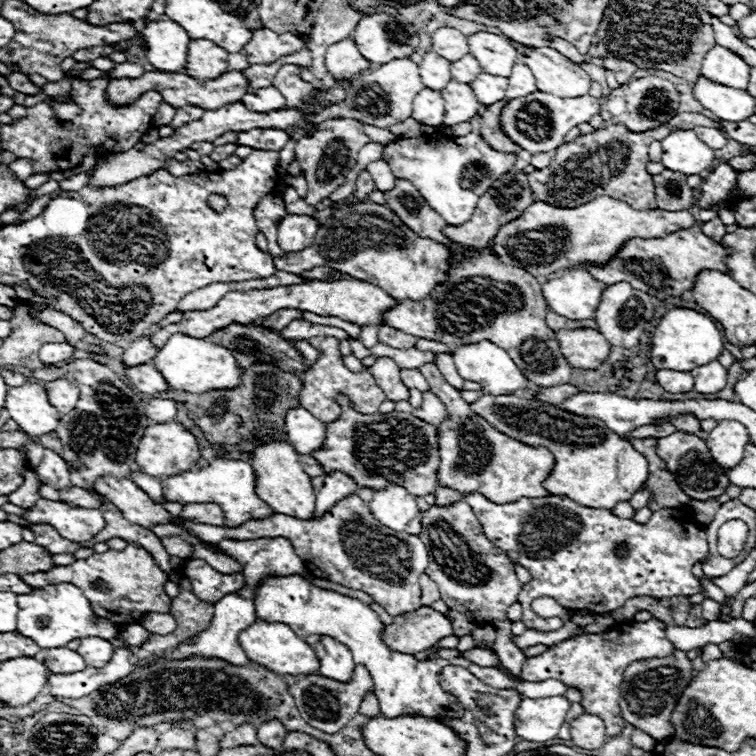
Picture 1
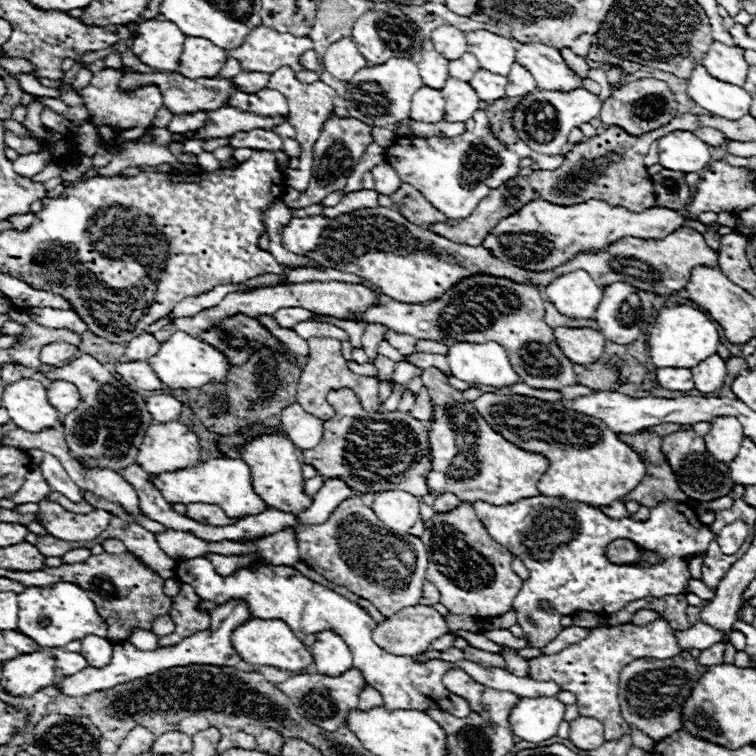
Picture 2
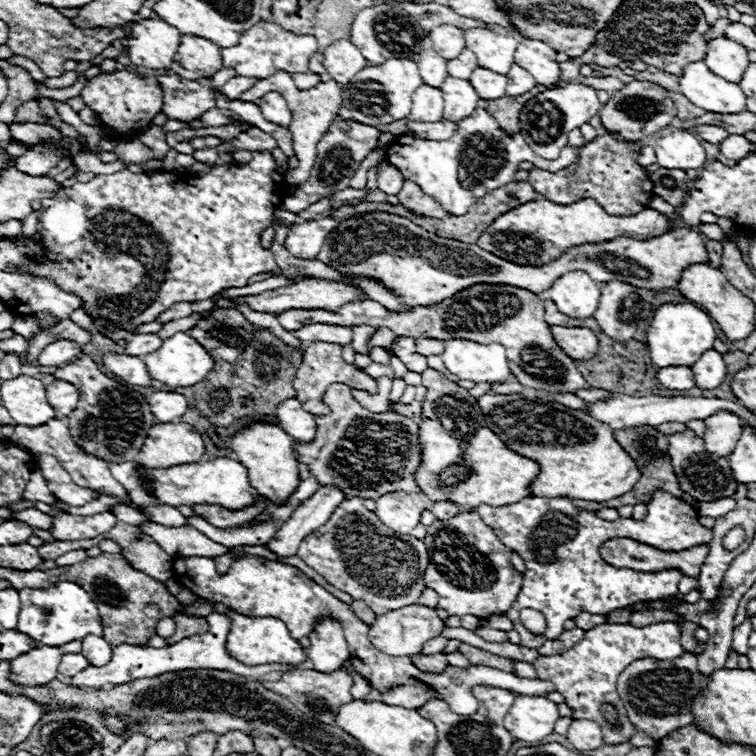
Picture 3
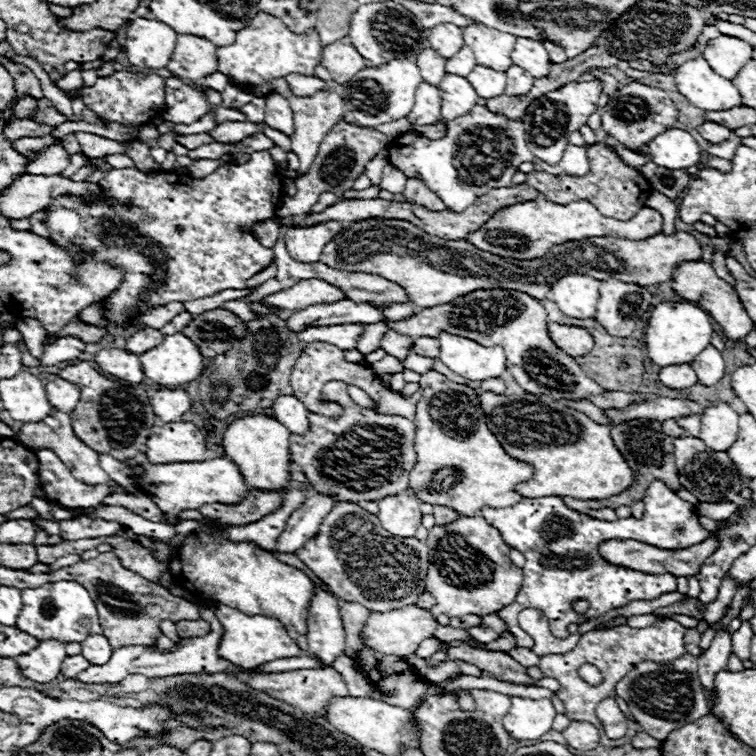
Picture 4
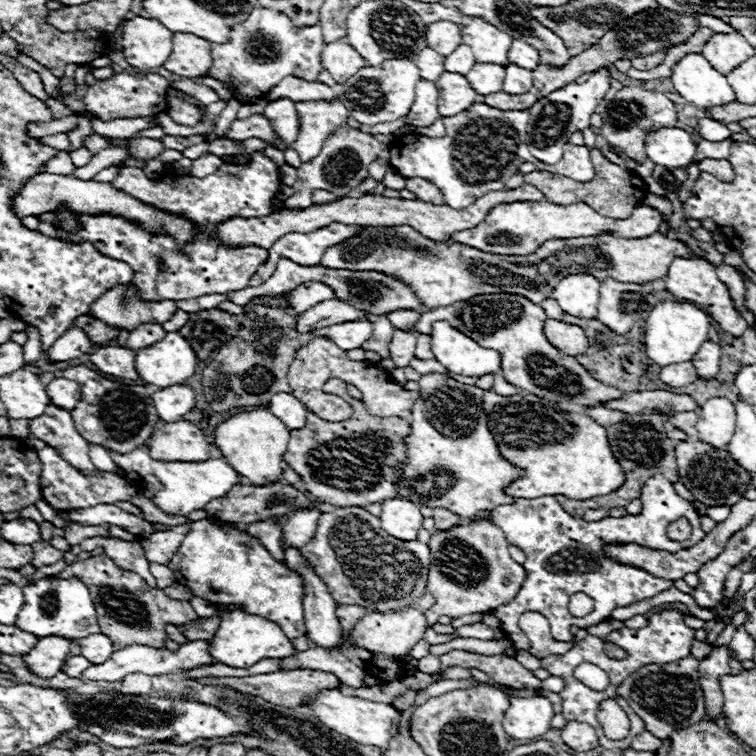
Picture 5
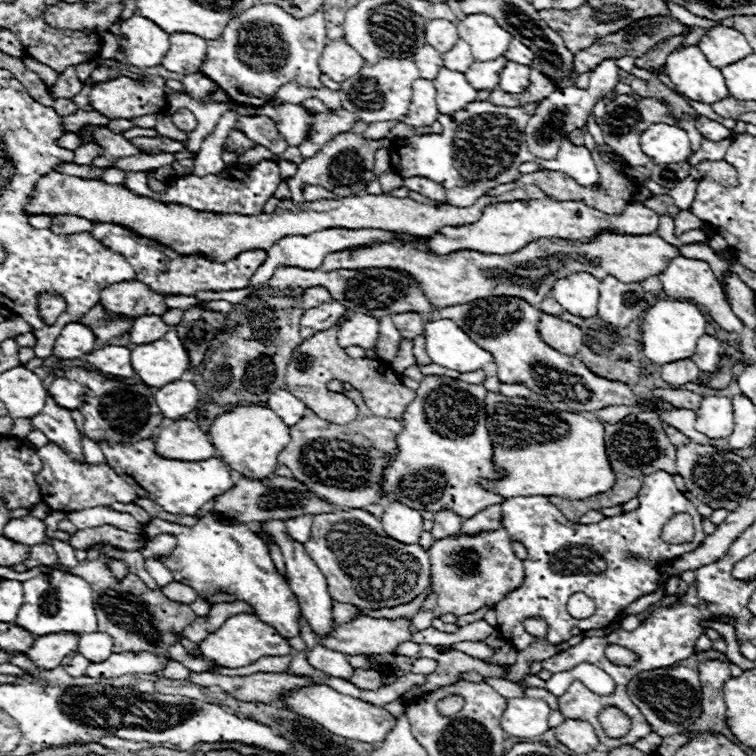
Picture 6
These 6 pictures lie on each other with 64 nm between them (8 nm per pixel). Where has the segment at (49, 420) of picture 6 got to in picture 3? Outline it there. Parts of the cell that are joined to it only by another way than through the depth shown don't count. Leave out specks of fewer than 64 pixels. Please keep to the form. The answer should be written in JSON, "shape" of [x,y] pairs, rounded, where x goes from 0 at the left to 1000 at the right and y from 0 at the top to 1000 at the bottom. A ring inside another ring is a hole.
{"shape":[[[71,553],[69,558],[58,561],[58,563],[50,563],[50,566],[19,566],[19,574],[11,579],[16,587],[24,587],[40,598],[63,598],[74,606],[79,606],[82,616],[90,622],[93,632],[103,640],[103,643],[116,643],[119,648],[132,648],[132,653],[140,653],[140,656],[156,656],[156,659],[169,659],[172,661],[172,653],[169,648],[153,635],[148,632],[148,624],[143,622],[140,611],[124,606],[124,603],[116,603],[111,601],[93,579],[93,571],[90,571],[90,556],[87,553]]]}

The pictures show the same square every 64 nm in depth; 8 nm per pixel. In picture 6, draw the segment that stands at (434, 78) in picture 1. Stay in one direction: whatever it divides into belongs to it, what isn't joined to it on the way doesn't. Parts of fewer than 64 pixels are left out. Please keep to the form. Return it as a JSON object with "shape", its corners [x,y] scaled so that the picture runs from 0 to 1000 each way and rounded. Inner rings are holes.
{"shape":[[[566,58],[553,63],[550,71],[545,74],[545,79],[550,82],[550,87],[556,93],[556,101],[566,103],[566,106],[574,106],[577,98],[582,95],[582,87],[585,87],[585,71]]]}

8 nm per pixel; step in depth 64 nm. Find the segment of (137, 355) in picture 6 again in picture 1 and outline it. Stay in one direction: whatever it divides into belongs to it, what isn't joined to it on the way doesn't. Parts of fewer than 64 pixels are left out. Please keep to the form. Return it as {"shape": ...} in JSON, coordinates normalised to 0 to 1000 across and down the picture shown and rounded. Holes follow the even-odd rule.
{"shape":[[[246,442],[225,444],[222,452],[212,460],[209,471],[204,474],[204,481],[214,492],[228,516],[254,521],[270,521],[278,516],[307,516],[317,511],[320,503],[320,487],[296,458],[267,447],[254,447]]]}

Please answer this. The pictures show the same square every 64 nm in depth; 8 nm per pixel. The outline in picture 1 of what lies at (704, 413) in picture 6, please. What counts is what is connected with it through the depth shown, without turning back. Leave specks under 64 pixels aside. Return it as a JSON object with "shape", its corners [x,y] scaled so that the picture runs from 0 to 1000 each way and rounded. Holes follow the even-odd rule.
{"shape":[[[955,556],[934,579],[937,595],[942,606],[958,616],[958,622],[968,622],[968,616],[979,614],[984,606],[984,593],[992,587],[989,569],[974,556]]]}

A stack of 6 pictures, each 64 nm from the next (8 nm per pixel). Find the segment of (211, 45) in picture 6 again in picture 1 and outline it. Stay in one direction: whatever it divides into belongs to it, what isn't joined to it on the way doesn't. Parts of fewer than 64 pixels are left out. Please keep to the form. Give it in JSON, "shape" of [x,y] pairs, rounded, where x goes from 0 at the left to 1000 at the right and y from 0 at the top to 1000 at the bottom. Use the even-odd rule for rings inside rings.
{"shape":[[[344,37],[336,42],[336,50],[320,63],[323,71],[328,71],[331,85],[360,85],[370,74],[394,69],[402,63],[402,56],[397,48],[389,45],[365,45],[354,37]]]}

